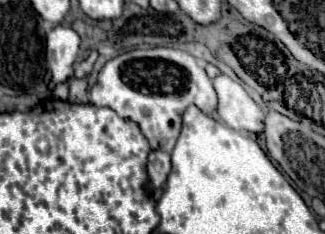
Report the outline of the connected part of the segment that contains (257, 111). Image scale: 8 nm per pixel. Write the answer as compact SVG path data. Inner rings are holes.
M219 75L213 79L215 91L219 95L217 113L225 125L235 131L261 133L265 113L263 109L247 95L247 91L227 75Z

